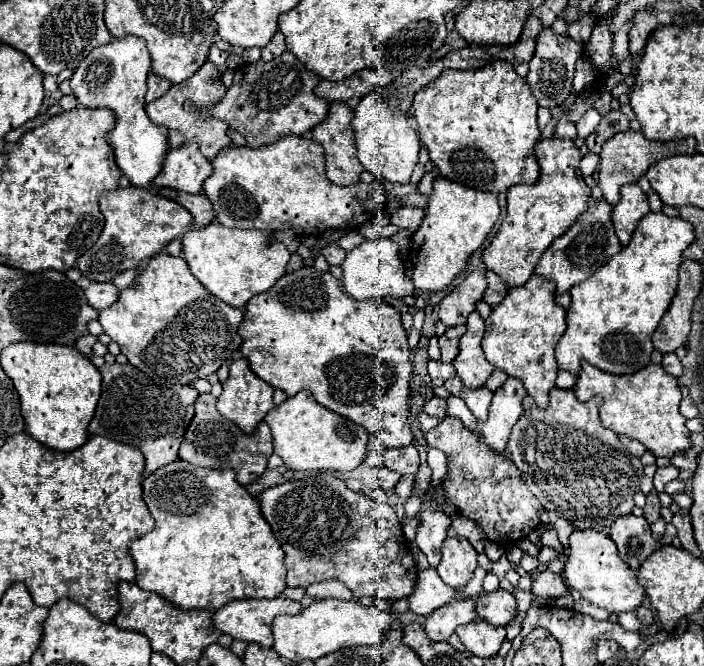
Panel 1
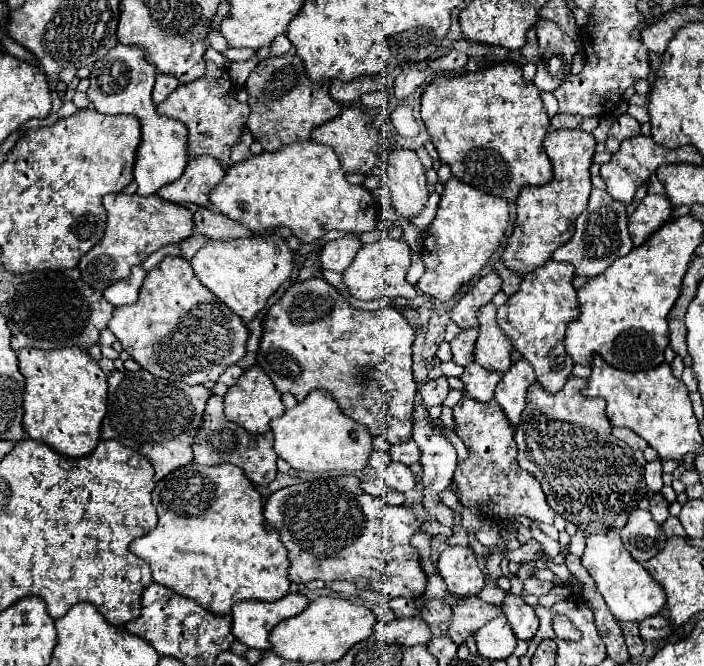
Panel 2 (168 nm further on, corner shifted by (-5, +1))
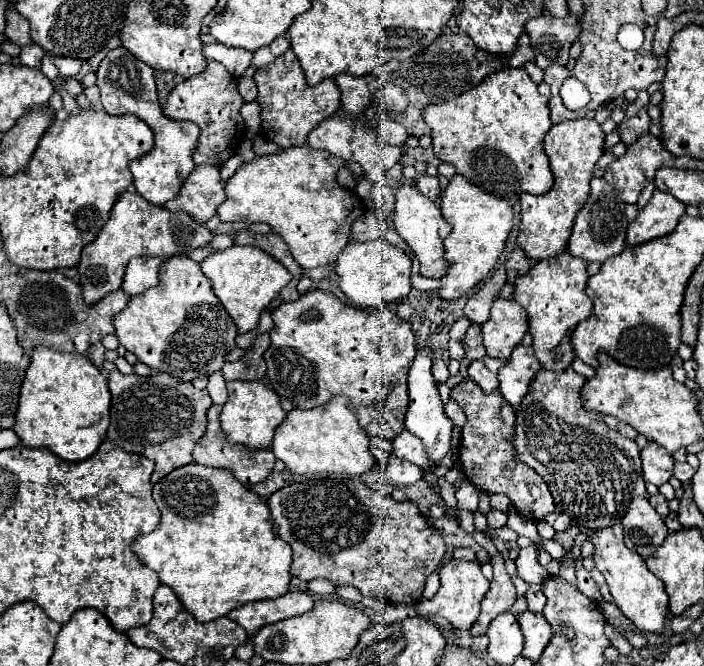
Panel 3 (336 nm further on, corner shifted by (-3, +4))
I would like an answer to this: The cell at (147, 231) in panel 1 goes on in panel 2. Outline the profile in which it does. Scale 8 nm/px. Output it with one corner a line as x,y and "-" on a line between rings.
111,193
103,197
107,209
107,229
103,239
79,261
81,279
93,289
103,291
105,287
125,279
133,265
141,265
151,253
165,245
181,243
193,235
193,211
183,205
163,201
159,195
139,197
125,193

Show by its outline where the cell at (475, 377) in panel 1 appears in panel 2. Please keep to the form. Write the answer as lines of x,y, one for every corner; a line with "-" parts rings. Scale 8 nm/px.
487,303
479,309
479,339
475,345
475,361
489,369
505,373
511,367
511,351
513,345
497,325
497,307

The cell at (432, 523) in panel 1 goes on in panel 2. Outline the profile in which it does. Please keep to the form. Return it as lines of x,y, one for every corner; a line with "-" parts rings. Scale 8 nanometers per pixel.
419,403
411,415
413,419
413,435
411,439
417,443
419,451
421,451
421,467
423,467
423,505
425,509
443,525
447,527
453,527
453,513
449,507
445,507
443,503
439,503
439,497
437,493
447,489
451,485
451,479
453,479
453,471
455,471
455,465
457,465
457,453
455,453
455,447
451,445
451,441
443,435
443,429
441,429
441,423
439,421
433,421
429,417
429,411
423,407
423,403

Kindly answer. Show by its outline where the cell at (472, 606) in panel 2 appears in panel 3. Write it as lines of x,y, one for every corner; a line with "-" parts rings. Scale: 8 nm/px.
473,532
473,538
489,552
493,554
493,570
495,570
495,578
491,582
489,592
485,594
485,598
481,600
481,612
479,618
473,622
469,634
471,636
479,636
485,634
487,626
491,624
491,620
503,612
507,612
511,608
511,604
515,602
517,594
515,594
515,586
511,582
511,576
507,573
503,558
499,554
499,550
495,548
495,544
489,540
487,532

